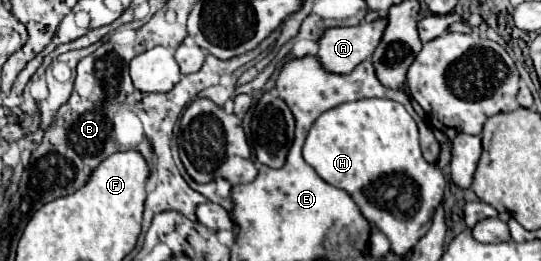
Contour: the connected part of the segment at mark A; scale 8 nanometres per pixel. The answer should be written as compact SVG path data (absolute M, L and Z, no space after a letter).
M379 17L373 23L359 23L355 27L331 27L319 39L317 57L331 73L351 73L361 61L375 53L385 29L387 17Z

